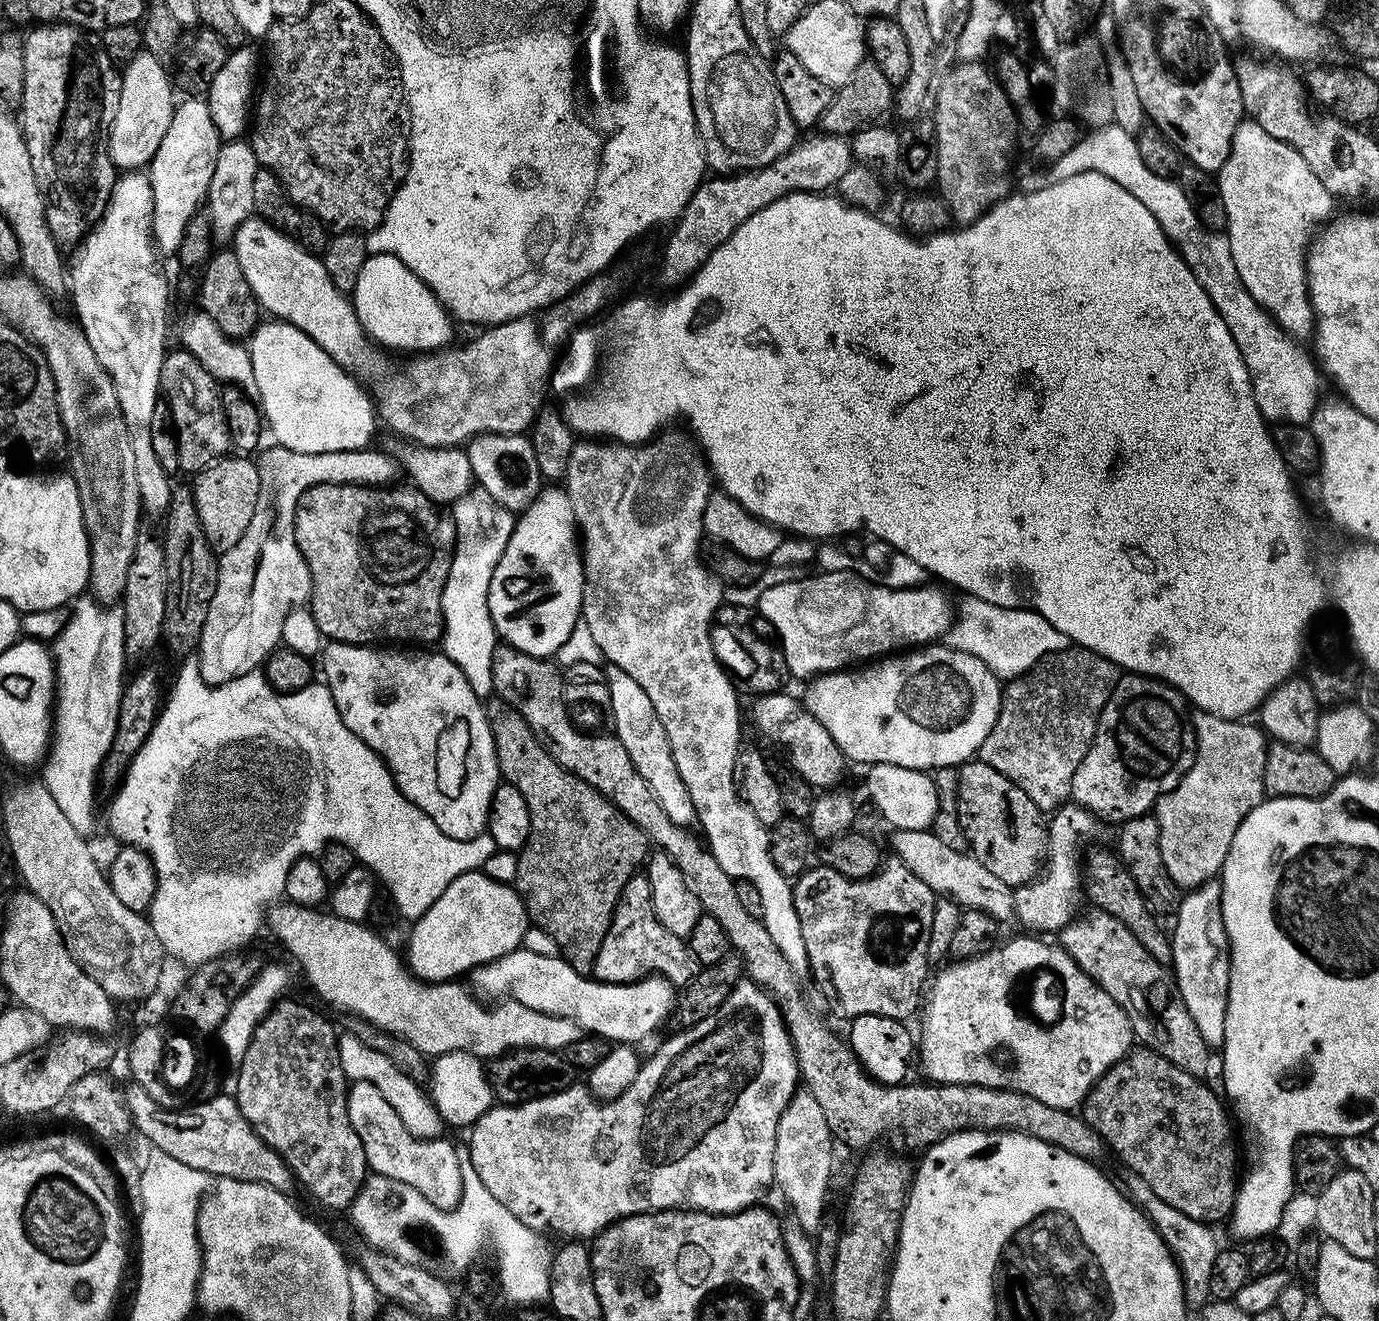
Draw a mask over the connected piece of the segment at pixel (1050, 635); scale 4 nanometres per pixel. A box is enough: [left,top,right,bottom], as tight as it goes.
[946,595,1070,682]

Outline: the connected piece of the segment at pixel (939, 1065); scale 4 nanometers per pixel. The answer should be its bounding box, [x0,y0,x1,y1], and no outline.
[918,939,1134,1110]

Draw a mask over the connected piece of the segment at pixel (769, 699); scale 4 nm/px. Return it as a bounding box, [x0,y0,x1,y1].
[752,691,846,790]

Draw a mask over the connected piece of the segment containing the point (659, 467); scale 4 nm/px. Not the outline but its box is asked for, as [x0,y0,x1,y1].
[562,440,810,978]

